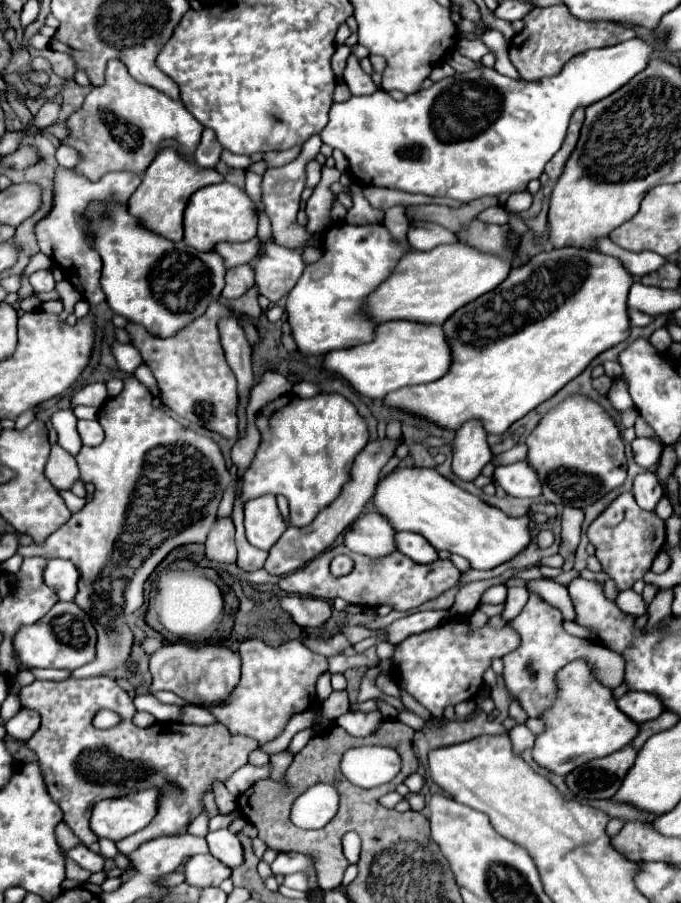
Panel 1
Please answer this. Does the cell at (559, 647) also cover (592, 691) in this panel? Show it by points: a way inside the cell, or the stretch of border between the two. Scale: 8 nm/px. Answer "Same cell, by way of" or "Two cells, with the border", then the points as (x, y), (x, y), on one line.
Two cells, with the border (538, 717), (548, 705), (552, 704), (555, 689), (554, 677), (561, 668), (575, 660), (581, 659), (586, 660), (594, 671)

